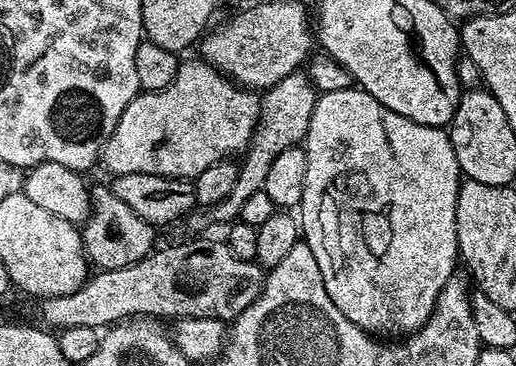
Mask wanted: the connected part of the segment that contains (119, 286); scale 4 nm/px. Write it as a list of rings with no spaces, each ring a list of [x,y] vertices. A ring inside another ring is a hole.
[[[201,239],[198,243],[177,243],[174,247],[163,248],[162,251],[160,249],[154,250],[145,259],[139,260],[135,264],[129,264],[125,268],[111,269],[110,271],[98,270],[96,273],[90,274],[85,284],[79,289],[75,289],[75,293],[67,293],[63,297],[51,297],[50,299],[40,300],[39,307],[41,307],[41,319],[46,323],[42,324],[46,328],[56,329],[58,332],[75,329],[75,325],[87,325],[88,327],[105,329],[110,325],[116,325],[134,317],[162,317],[161,315],[166,315],[169,321],[176,321],[178,319],[220,319],[222,321],[232,321],[243,313],[243,309],[247,309],[260,297],[261,289],[265,286],[265,276],[266,272],[260,263],[252,259],[235,257],[235,253],[231,253],[228,242],[221,241],[221,243],[216,243],[213,239]]]

